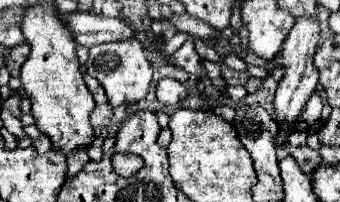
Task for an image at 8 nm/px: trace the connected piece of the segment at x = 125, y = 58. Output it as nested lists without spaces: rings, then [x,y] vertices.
[[[101,44],[93,46],[89,60],[87,60],[87,72],[101,82],[101,86],[107,92],[109,104],[113,108],[121,104],[133,104],[139,102],[143,96],[147,96],[151,88],[153,68],[149,58],[145,56],[145,50],[141,44]]]

